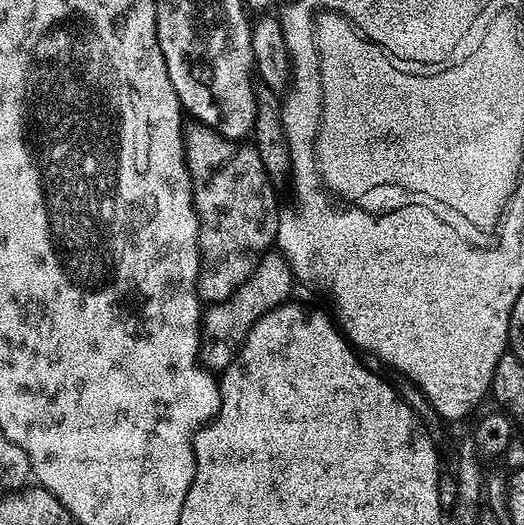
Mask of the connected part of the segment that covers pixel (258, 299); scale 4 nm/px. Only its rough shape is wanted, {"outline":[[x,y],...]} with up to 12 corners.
{"outline":[[265,253],[200,319],[200,364],[222,371],[254,323],[291,298],[292,268]]}

